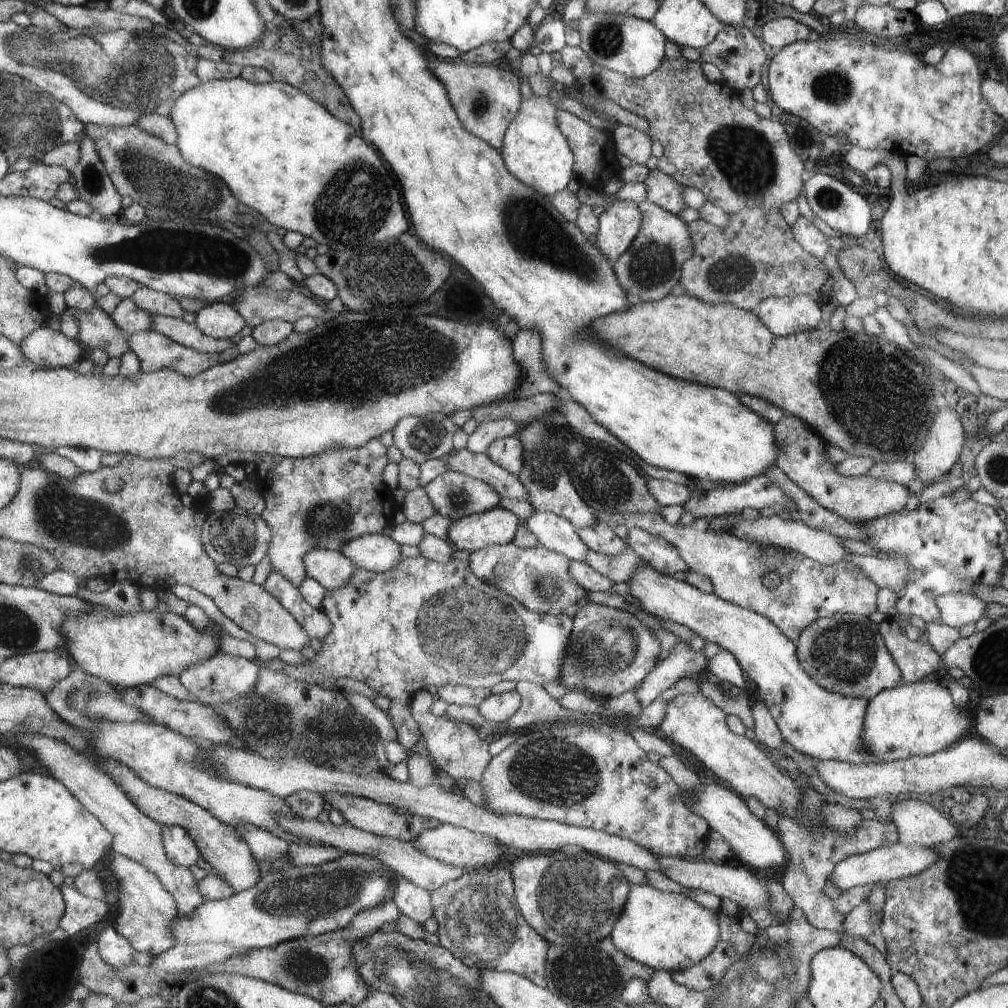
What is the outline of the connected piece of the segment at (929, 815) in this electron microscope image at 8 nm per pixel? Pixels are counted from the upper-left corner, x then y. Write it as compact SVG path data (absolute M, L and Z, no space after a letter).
M916 799L895 801L888 816L898 832L897 843L929 848L958 835L956 825L951 825L929 804Z

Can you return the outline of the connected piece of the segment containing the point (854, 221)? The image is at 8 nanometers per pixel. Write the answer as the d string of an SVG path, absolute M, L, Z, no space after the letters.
M816 170L804 176L804 193L813 216L823 220L829 228L837 230L847 242L854 243L856 240L865 238L867 222L869 222L869 204L853 192L851 185L839 182L835 178L818 173Z

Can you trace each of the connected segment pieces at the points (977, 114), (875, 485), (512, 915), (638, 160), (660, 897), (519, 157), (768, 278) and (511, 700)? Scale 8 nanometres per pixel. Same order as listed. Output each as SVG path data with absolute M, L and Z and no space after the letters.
M845 35L841 36L839 39L812 37L810 40L792 42L784 46L783 49L774 52L767 70L767 86L771 100L781 110L808 122L813 128L816 128L820 133L826 134L827 136L836 136L841 131L847 143L851 144L853 147L897 152L903 154L903 156L915 155L928 163L935 158L959 158L959 156L969 156L969 154L977 152L981 146L985 146L985 144L989 146L998 140L1001 135L999 132L1001 132L1001 128L1003 128L1004 120L988 107L988 104L983 100L981 94L979 94L981 74L979 74L979 70L977 70L977 64L975 64L975 60L973 60L973 56L971 56L967 50L963 50L963 48L949 48L949 50L945 50L943 56L937 61L935 66L923 66L919 60L921 60L921 58L914 54L896 50L883 50L883 47L877 48L870 44L862 43L860 38L848 44Z
M783 414L774 424L775 438L781 448L775 465L791 482L803 489L820 507L826 508L850 521L870 521L880 516L901 511L907 507L910 494L907 487L885 479L865 475L844 477L826 460L825 448L829 444L796 416Z
M493 864L464 870L460 877L445 881L432 893L439 945L468 967L516 972L545 988L548 942L525 922L517 908L512 866Z
M617 124L611 137L618 157L626 164L645 164L651 156L651 142L647 133Z
M647 884L630 885L627 900L617 917L616 924L612 926L609 938L622 954L629 955L635 962L652 970L678 971L695 965L703 957L707 956L719 941L719 914L715 911L700 907L699 904L689 900L681 893L666 893Z
M535 97L520 101L520 110L513 118L513 126L505 129L505 146L501 145L501 154L509 172L528 187L542 195L550 197L565 189L571 176L571 147L559 131L557 109L547 102L547 98Z
M745 206L729 214L727 224L718 227L696 219L687 224L692 240L692 254L681 265L680 280L673 294L693 294L703 302L727 302L744 311L755 310L755 306L767 297L789 297L790 295L810 295L823 286L827 278L827 268L822 259L815 258L794 242L787 220L779 210L766 206Z
M515 690L487 695L476 707L479 717L492 723L506 721L520 705L520 694Z

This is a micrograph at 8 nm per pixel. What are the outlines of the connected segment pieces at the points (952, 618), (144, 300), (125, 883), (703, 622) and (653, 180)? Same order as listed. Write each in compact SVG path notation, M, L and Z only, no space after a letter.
M941 593L935 604L940 612L939 622L955 629L979 620L986 605L969 593Z
M142 286L135 292L132 299L137 307L141 307L153 315L163 315L174 319L181 319L185 316L184 306L179 303L177 297L169 293Z
M113 854L110 868L120 884L120 908L113 926L131 940L137 951L150 952L153 957L177 945L171 926L179 917L180 910L176 898L164 887L160 876L125 855Z
M650 565L638 566L628 578L628 596L653 617L685 625L698 636L698 642L709 641L727 649L755 682L757 696L771 711L776 725L794 750L819 760L875 762L864 750L863 722L868 700L845 697L819 686L800 666L796 643L763 615L725 602L713 592L705 593L689 583L662 575Z
M656 167L649 170L647 178L642 183L645 185L647 202L674 215L677 215L685 207L681 196L683 187Z

